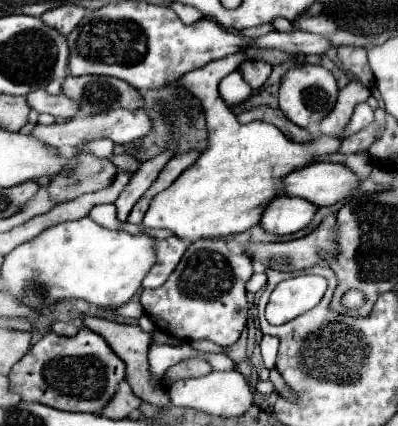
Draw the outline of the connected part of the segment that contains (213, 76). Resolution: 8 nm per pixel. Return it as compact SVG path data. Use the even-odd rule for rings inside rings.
M233 54L225 56L221 60L209 62L199 70L187 72L187 76L179 78L179 86L191 92L195 98L203 98L203 110L207 118L207 130L209 130L209 148L199 156L199 160L189 166L181 176L163 192L159 192L153 200L151 206L143 218L143 226L147 228L167 228L181 240L201 240L201 238L225 238L231 234L239 234L255 226L261 218L263 208L281 194L281 178L289 174L295 168L303 168L309 164L313 156L321 154L333 154L339 152L341 138L335 136L319 136L311 144L297 144L285 138L273 124L267 122L251 122L251 124L239 124L235 114L225 106L217 92L217 82L231 74L243 60L249 60L247 54Z

